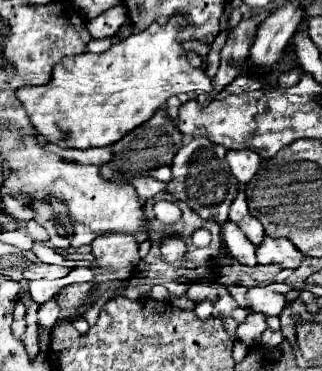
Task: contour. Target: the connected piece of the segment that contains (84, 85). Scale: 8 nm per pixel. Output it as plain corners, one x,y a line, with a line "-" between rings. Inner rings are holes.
180,16
178,20
170,20
166,26
152,24
144,32
130,34
124,42
112,44
104,54
80,54
74,58
64,58
52,70
52,78
48,84
40,86
22,86
16,96
28,112
28,118
36,132
46,138
46,142
58,144
62,148
94,148
94,146
110,146
132,132
136,126
148,122
158,108
166,104
166,100
174,94
182,92
212,92
212,80
206,76
202,68
192,68
186,62
186,54
182,46
176,42
180,32

